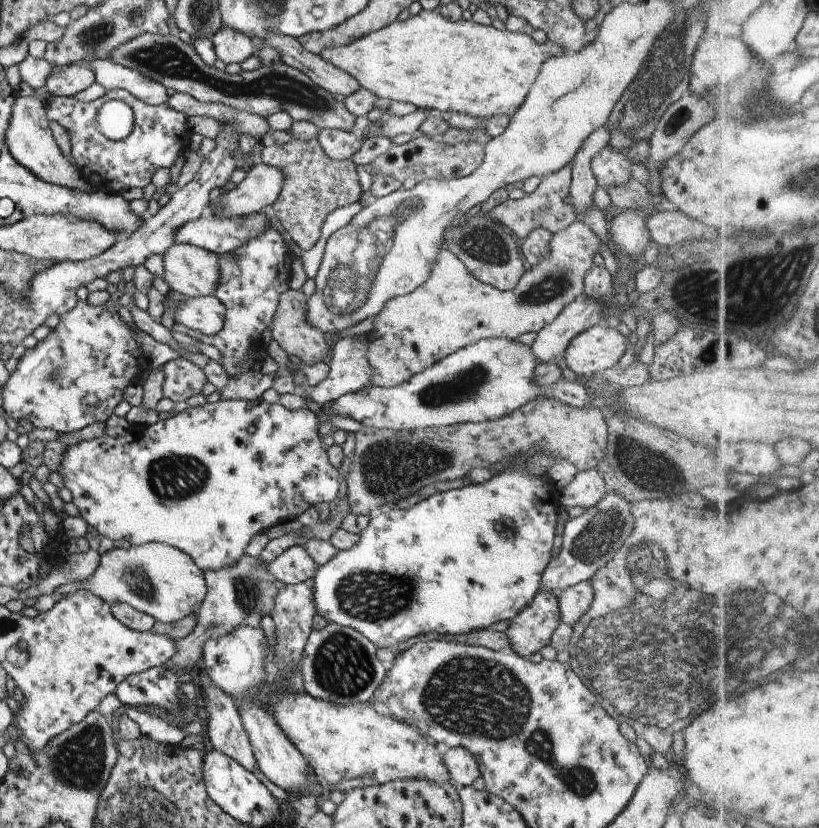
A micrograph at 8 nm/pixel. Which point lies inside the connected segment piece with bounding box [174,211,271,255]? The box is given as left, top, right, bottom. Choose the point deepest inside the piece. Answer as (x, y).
(216, 235)

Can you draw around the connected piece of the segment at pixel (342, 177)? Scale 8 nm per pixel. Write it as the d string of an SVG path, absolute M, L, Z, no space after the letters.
M317 138L305 143L291 142L286 147L265 143L261 152L262 162L277 167L284 175L282 193L274 204L274 216L284 226L290 238L302 249L311 251L321 242L321 232L326 218L346 205L359 201L361 184L355 163L351 160L332 160L324 154Z

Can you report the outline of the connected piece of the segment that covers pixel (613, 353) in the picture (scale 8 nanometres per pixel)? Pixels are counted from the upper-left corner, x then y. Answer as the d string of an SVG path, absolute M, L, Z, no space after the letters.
M600 324L580 332L566 346L566 362L576 375L595 376L606 369L618 367L628 348L626 336L616 328Z

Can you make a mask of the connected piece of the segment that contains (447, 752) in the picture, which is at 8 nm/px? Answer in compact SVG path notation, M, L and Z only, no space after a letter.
M440 745L439 750L454 786L460 788L474 784L474 780L480 776L480 770L476 758L468 750L461 747L447 748L445 745Z

